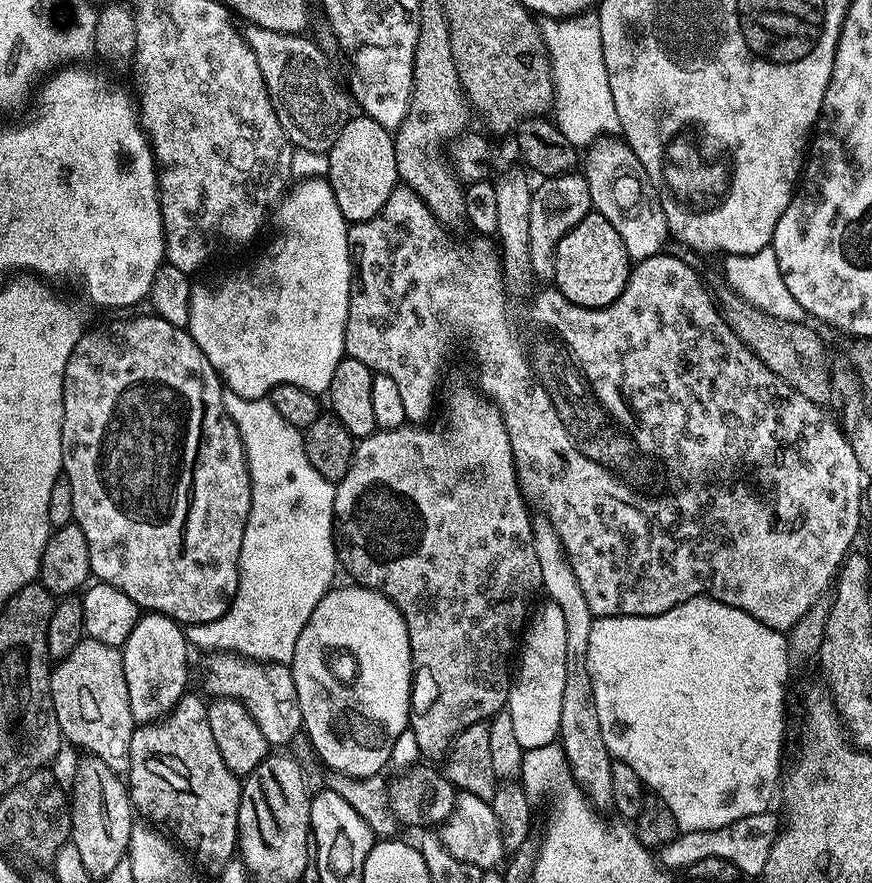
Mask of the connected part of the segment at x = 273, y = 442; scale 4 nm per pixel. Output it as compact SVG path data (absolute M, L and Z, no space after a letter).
M225 390L222 394L222 402L224 403L226 414L230 414L234 426L238 426L238 434L244 443L244 456L248 459L248 473L252 479L252 505L250 506L250 514L246 522L246 534L242 538L238 590L232 600L232 604L228 607L227 614L214 622L187 625L186 635L189 645L193 649L201 648L202 651L208 652L207 654L235 654L244 657L246 660L262 664L291 665L294 658L294 646L298 642L298 634L302 634L302 626L306 626L306 622L310 622L310 614L314 614L314 606L318 606L321 598L328 593L328 589L333 587L335 580L332 579L335 578L336 572L338 573L338 545L334 539L334 521L332 519L336 484L314 470L304 449L303 431L290 426L290 422L286 422L286 418L282 418L282 414L278 414L278 410L274 410L274 406L267 398L260 398L260 400L258 398L248 399Z

